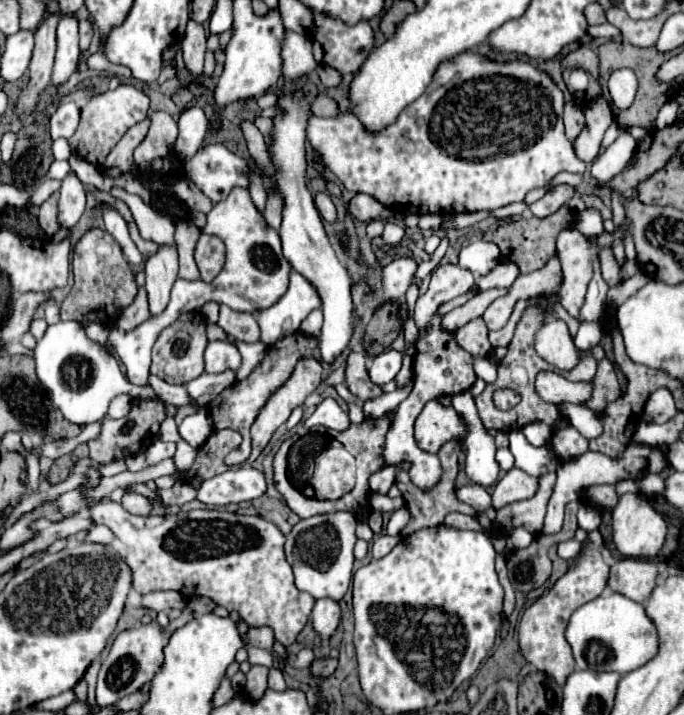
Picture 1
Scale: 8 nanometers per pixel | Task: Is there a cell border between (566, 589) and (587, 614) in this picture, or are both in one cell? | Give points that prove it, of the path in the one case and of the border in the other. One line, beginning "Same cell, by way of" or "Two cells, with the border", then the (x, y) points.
Two cells, with the border (577, 670), (570, 644), (565, 636), (570, 617), (576, 609), (599, 597), (607, 588)

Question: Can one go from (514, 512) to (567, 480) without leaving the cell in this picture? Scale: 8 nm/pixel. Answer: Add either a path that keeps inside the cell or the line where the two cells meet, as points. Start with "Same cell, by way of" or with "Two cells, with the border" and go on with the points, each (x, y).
Two cells, with the border (541, 534), (544, 526), (544, 521), (546, 518), (547, 506), (550, 497), (553, 495), (554, 487), (557, 481), (556, 472)

